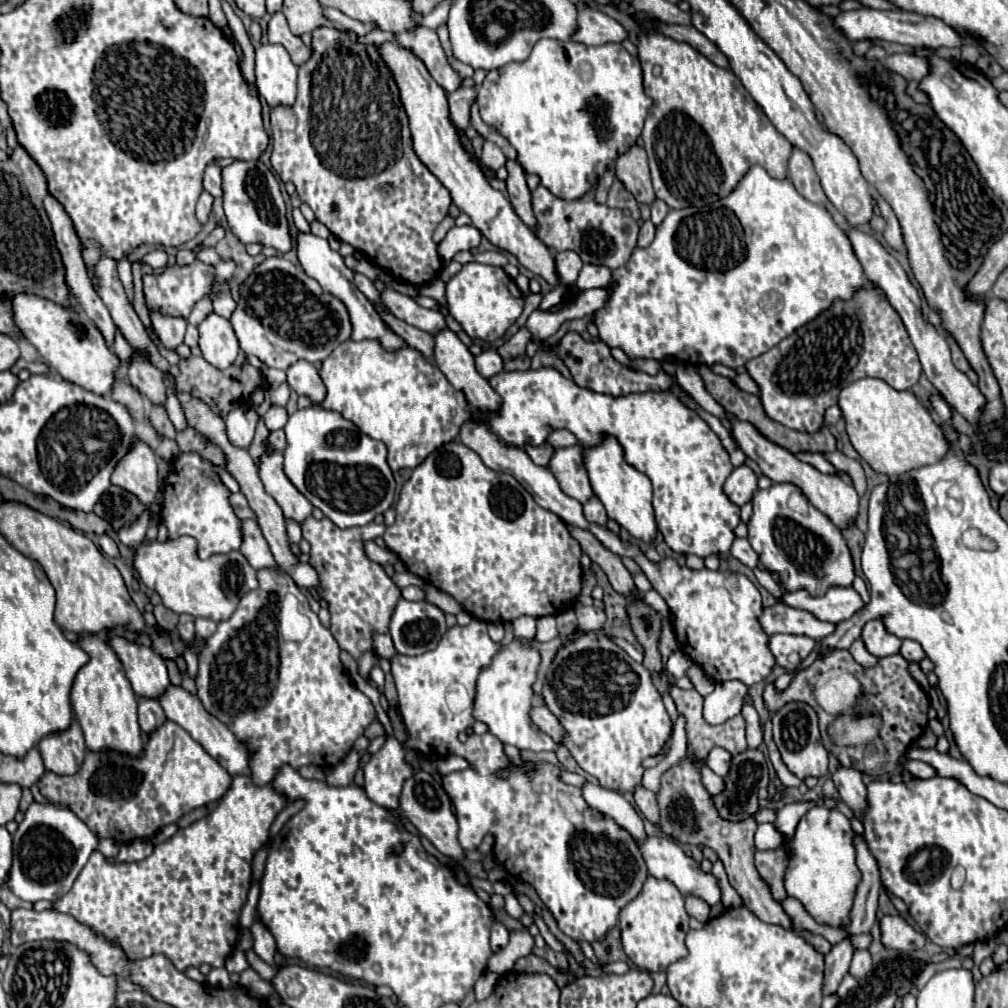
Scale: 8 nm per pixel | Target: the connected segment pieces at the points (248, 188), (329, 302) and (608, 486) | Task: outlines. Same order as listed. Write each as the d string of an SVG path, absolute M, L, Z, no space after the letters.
M235 161L233 165L225 167L223 189L223 209L229 221L229 229L243 245L259 243L263 247L273 247L283 255L293 249L279 181L261 161Z
M283 257L265 259L241 283L239 301L237 301L237 307L229 321L233 325L233 331L239 339L241 349L247 355L259 357L267 367L277 367L277 369L287 369L293 361L299 361L299 359L305 359L309 363L323 361L325 357L329 357L329 353L337 345L341 345L343 341L347 341L351 337L351 329L353 329L345 303L341 299L337 299L335 295L325 293L315 279L307 277L301 267L293 265L291 261L287 261Z
M605 435L599 445L583 447L583 459L585 459L585 469L589 475L593 493L607 509L609 519L615 519L635 539L653 541L657 533L657 523L651 507L651 481L645 473L633 469L633 465L625 461L619 441L613 435Z

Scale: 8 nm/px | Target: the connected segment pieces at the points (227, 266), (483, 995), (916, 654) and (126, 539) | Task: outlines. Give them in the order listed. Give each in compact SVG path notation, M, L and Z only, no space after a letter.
M221 261L217 267L215 267L215 283L223 283L227 277L231 277L235 271L235 263L233 261Z
M485 971L485 973L479 977L477 985L475 985L475 999L477 999L477 1001L485 1001L485 999L493 993L497 981L499 981L499 975L497 975L497 973Z
M903 639L903 645L901 645L901 655L907 659L907 661L915 661L919 663L923 657L925 657L925 651L921 649L921 645L913 639Z
M141 515L133 525L121 529L118 532L118 538L125 547L137 549L137 547L141 547L143 541L145 541L147 527L149 527L149 517L147 517L147 515Z

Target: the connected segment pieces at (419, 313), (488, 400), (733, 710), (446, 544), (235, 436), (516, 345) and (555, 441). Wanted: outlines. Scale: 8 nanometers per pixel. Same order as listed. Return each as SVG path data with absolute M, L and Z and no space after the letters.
M391 287L381 291L381 301L395 317L399 317L405 323L409 323L417 329L423 329L427 333L433 333L433 329L437 329L437 325L445 325L445 319L439 311L425 309L409 295L403 295Z
M443 327L439 329L435 335L433 335L433 341L435 341L435 349L433 349L433 359L435 359L435 365L443 371L443 375L447 377L447 381L455 387L455 389L461 389L467 397L467 401L477 407L477 409L497 409L497 405L501 405L501 397L497 397L497 393L489 387L487 379L481 377L475 369L475 363L473 363L473 353L469 351L469 347L457 337L455 331L451 331L449 327Z
M725 681L717 683L715 691L705 697L703 717L709 725L721 725L727 719L739 715L741 705L745 701L747 687L741 681Z
M459 441L443 445L413 469L401 489L395 511L397 519L383 535L385 547L405 563L409 573L427 577L431 585L449 593L475 619L507 623L523 615L535 619L559 615L571 609L573 601L581 597L581 545L569 533L567 525L555 513L541 509L513 475L489 469L477 453Z
M235 409L233 413L229 413L225 423L227 423L227 437L231 445L239 449L249 449L255 435L257 421L259 415L255 409Z
M521 327L521 329L519 329L503 347L499 347L497 351L499 351L499 355L503 357L503 361L509 361L509 359L513 359L513 357L525 353L525 345L527 345L529 339L531 339L529 329Z
M557 429L557 431L551 431L551 435L547 437L547 443L553 447L569 447L569 445L577 445L577 437L567 429Z

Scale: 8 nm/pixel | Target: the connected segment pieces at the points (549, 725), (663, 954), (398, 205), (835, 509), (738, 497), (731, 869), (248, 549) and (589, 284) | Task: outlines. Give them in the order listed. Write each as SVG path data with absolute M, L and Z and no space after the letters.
M533 707L533 709L529 711L529 717L531 717L533 725L537 725L543 733L547 733L549 737L553 737L553 741L561 743L561 737L563 737L561 725L559 725L559 721L549 713L547 707Z
M649 875L639 897L621 909L619 927L625 955L649 973L665 971L687 953L685 935L689 931L689 915L685 911L685 897L669 879L655 879Z
M317 27L311 39L311 59L305 61L299 67L299 81L297 81L297 101L291 107L279 105L271 111L271 133L273 133L273 153L271 153L271 165L275 169L275 173L281 177L283 183L293 183L297 187L297 195L303 203L307 203L317 221L321 221L323 225L327 225L327 229L343 243L349 243L351 247L355 247L357 251L361 251L363 255L367 255L375 265L379 265L381 269L387 269L397 281L407 281L407 283L415 283L415 285L425 285L429 283L433 277L439 275L441 271L441 259L437 257L437 245L433 243L433 231L435 227L445 219L445 215L449 213L451 207L451 195L449 191L443 187L443 183L419 161L419 157L413 151L411 145L411 133L409 133L409 121L407 121L407 113L405 107L401 103L399 97L399 87L395 83L395 77L391 73L391 69L387 67L387 63L383 61L379 47L377 45L361 45L357 43L359 35L353 31L341 31L335 27Z
M729 415L729 419L733 421L733 435L735 435L737 443L741 445L741 451L761 467L763 475L767 475L773 483L793 483L793 485L797 485L803 491L803 495L809 499L809 503L813 507L817 507L823 515L827 515L841 531L855 523L855 519L859 515L859 495L839 475L825 475L825 473L817 471L815 467L799 461L787 449L783 449L783 447L775 445L773 441L765 439L751 423L737 421L733 415Z
M741 465L727 477L727 481L723 485L723 491L725 491L725 495L729 497L731 503L741 507L757 491L757 475L747 465Z
M681 759L677 765L667 769L661 777L661 791L657 795L659 809L661 809L661 829L667 833L671 839L683 845L701 845L701 847L711 847L719 861L725 865L725 871L729 875L729 883L733 889L741 895L743 905L751 909L761 921L765 923L775 923L791 929L791 921L781 909L781 905L771 897L769 887L763 883L759 877L755 865L753 865L753 833L757 829L755 817L753 821L739 821L739 823L729 823L721 821L713 809L709 809L709 793L701 785L701 779L697 777L697 769L689 759Z
M245 519L243 533L245 533L245 541L241 545L241 553L251 563L251 567L253 569L277 567L277 563L273 561L273 555L269 553L269 543L265 541L265 535L261 533L257 519Z
M583 265L579 279L577 279L577 287L581 291L585 289L603 289L611 283L611 271L603 265Z

